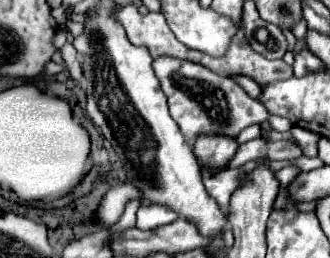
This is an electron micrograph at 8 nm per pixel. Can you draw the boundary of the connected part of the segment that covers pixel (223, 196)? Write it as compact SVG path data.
M257 160L248 162L246 166L240 166L240 168L234 168L234 170L224 170L216 176L210 176L210 178L204 178L204 186L206 186L206 192L210 198L214 198L218 202L220 208L226 208L228 206L228 200L230 200L230 194L238 188L238 176L240 172L251 172L258 165Z

